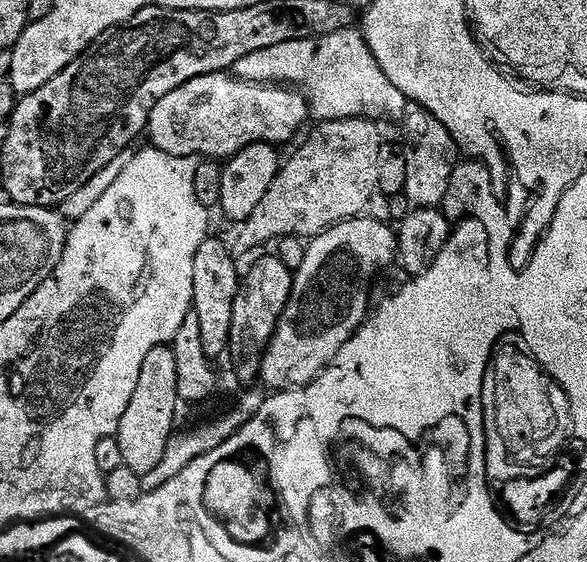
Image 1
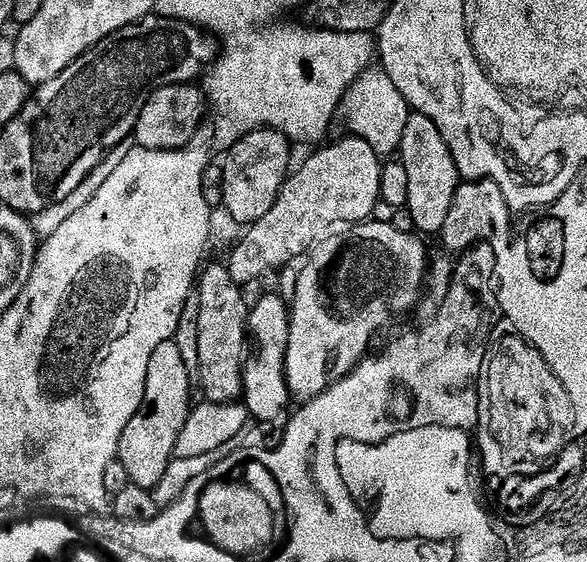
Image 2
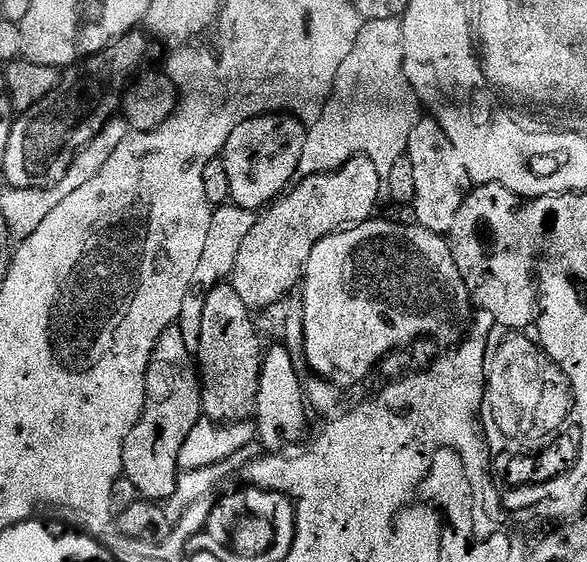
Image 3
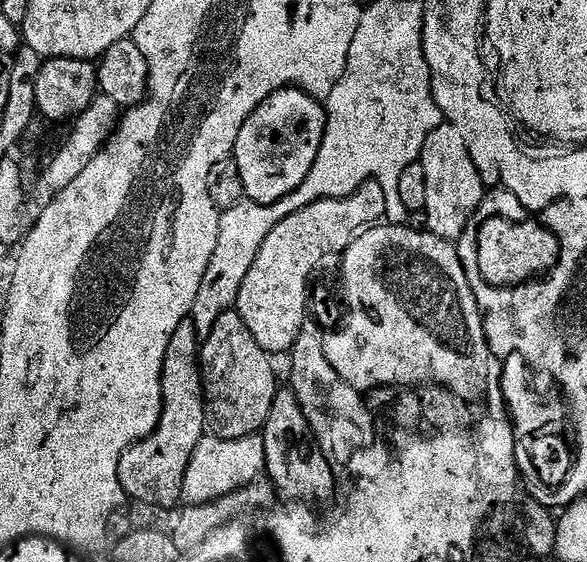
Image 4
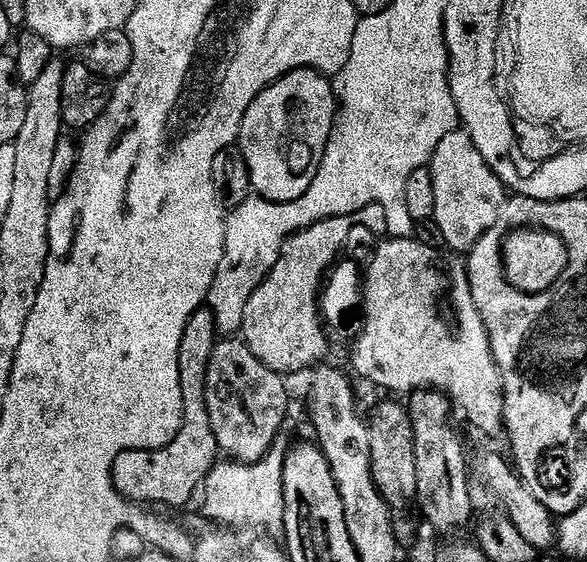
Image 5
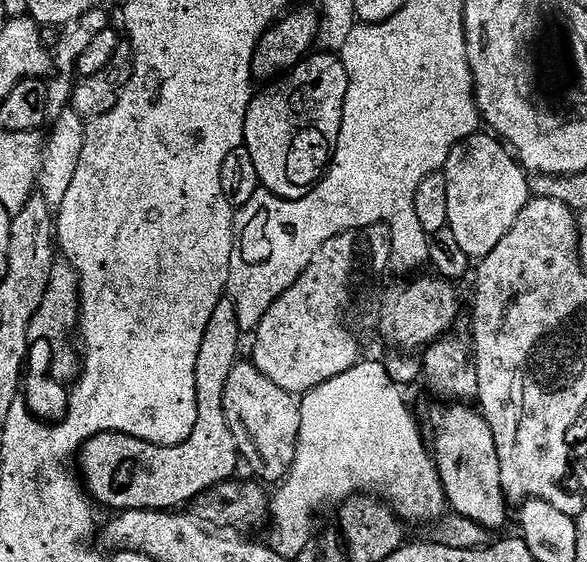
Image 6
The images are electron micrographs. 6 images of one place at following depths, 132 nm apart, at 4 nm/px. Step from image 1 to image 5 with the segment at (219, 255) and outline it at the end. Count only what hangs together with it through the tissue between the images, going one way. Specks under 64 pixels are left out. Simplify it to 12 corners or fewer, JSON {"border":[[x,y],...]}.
{"border":[[243,339],[210,354],[206,406],[221,453],[256,464],[290,401]]}

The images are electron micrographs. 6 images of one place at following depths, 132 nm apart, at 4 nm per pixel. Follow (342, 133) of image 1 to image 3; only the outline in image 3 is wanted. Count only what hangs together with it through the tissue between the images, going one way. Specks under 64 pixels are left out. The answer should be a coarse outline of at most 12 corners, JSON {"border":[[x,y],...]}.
{"border":[[378,166],[303,177],[257,219],[230,277],[280,304],[322,238],[373,219]]}

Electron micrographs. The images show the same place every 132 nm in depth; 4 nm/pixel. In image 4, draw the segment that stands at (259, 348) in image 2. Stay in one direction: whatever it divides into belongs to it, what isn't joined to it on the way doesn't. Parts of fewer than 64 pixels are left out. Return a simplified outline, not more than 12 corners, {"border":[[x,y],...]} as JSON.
{"border":[[291,390],[262,429],[267,479],[288,502],[315,505],[336,488]]}

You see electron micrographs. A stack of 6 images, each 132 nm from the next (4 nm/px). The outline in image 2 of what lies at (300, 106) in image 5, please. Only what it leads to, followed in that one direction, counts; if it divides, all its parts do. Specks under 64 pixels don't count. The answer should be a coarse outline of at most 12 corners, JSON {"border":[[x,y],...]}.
{"border":[[273,128],[222,160],[222,208],[234,223],[266,218],[293,167]]}

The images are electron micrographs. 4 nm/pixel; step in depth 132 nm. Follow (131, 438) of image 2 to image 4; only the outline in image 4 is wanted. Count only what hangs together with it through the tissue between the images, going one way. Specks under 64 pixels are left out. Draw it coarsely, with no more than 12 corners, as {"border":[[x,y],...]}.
{"border":[[183,320],[162,362],[162,414],[118,462],[129,501],[181,503],[206,435],[202,338]]}

